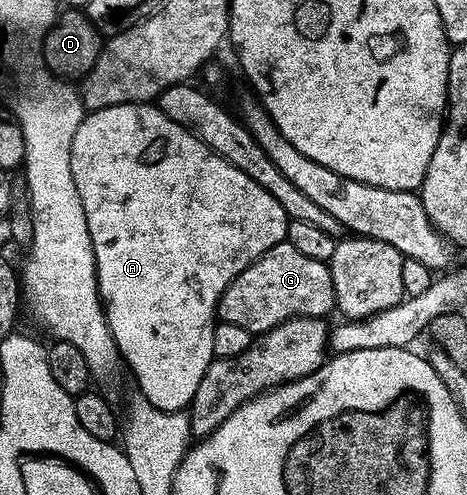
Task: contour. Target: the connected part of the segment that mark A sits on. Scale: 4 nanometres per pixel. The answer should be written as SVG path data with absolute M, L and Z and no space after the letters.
M156 103L144 104L120 104L119 106L107 106L106 108L94 108L84 118L75 130L75 138L71 142L71 174L75 186L79 190L79 198L83 202L83 210L87 214L87 230L91 234L91 246L95 254L95 266L97 267L97 292L101 296L101 303L105 309L105 321L115 338L117 351L121 353L124 367L133 371L137 379L136 391L144 396L151 406L155 406L164 412L180 412L188 409L190 402L195 398L195 390L199 390L199 382L203 382L203 374L207 374L207 366L215 359L213 355L213 326L217 314L219 298L231 286L234 278L251 262L258 260L271 246L282 243L285 240L285 231L289 229L290 218L243 170L239 170L227 158L215 154L195 134L183 130L179 122L171 122L167 114L157 109Z

